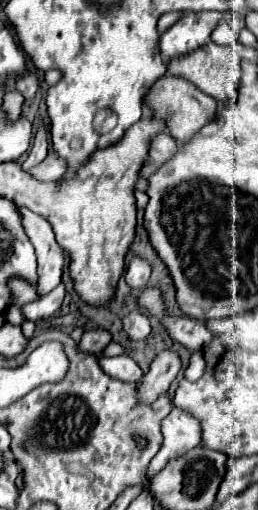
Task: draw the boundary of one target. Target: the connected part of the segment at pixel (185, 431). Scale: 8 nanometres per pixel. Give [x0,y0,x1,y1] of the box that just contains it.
[148,408,200,476]

